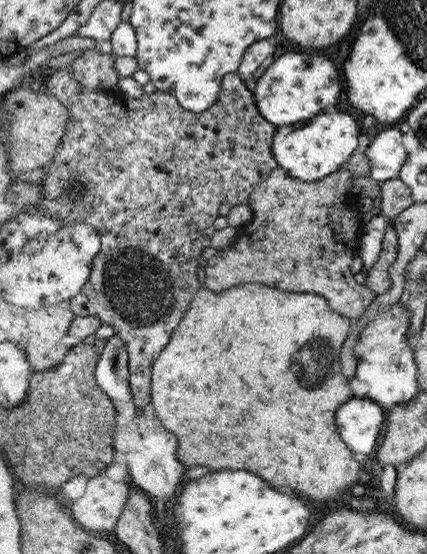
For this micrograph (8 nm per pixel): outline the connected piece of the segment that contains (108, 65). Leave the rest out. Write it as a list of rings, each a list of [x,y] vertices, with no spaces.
[[[86,49],[72,63],[76,80],[88,88],[99,92],[116,91],[120,89],[120,81],[124,77],[116,71],[116,58],[111,54],[104,54],[100,49]]]

